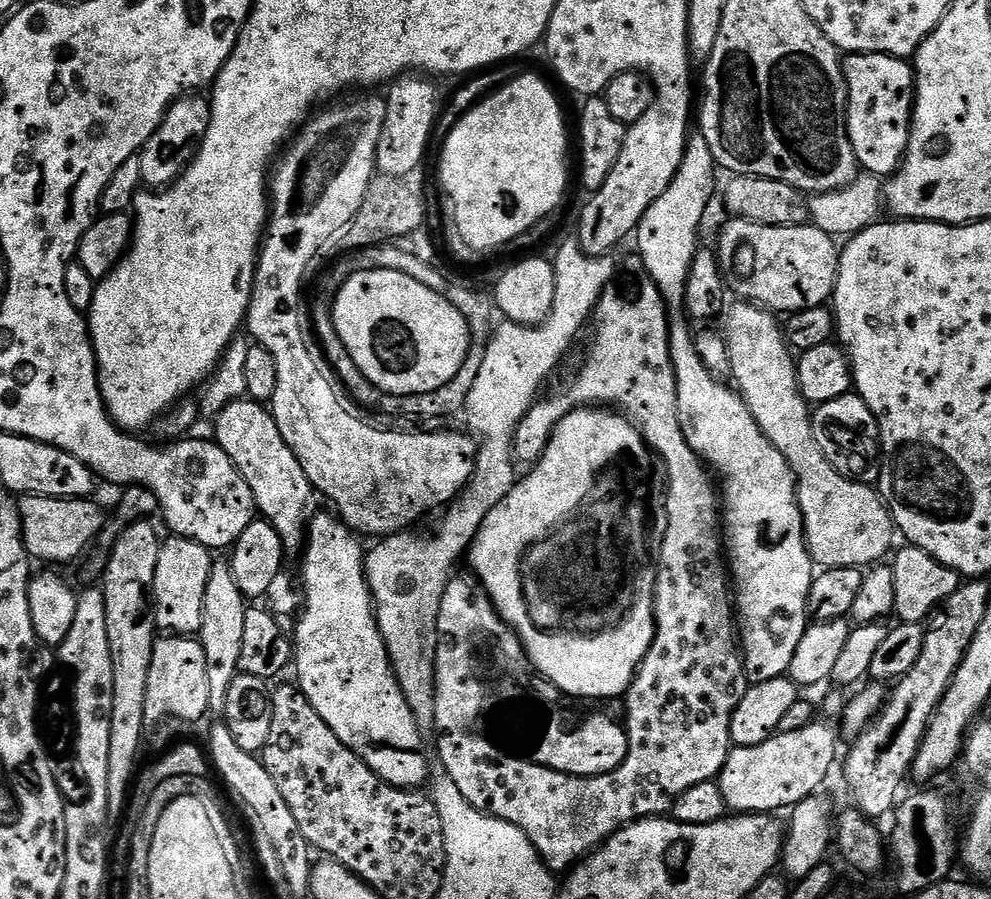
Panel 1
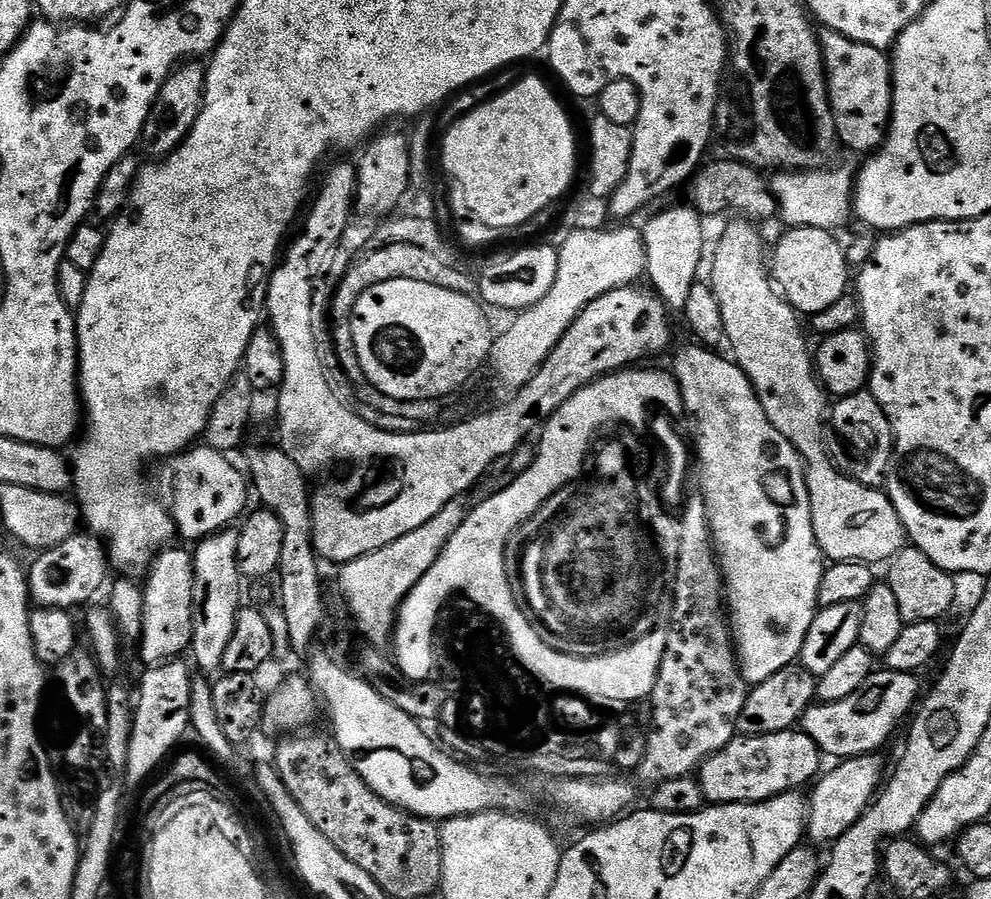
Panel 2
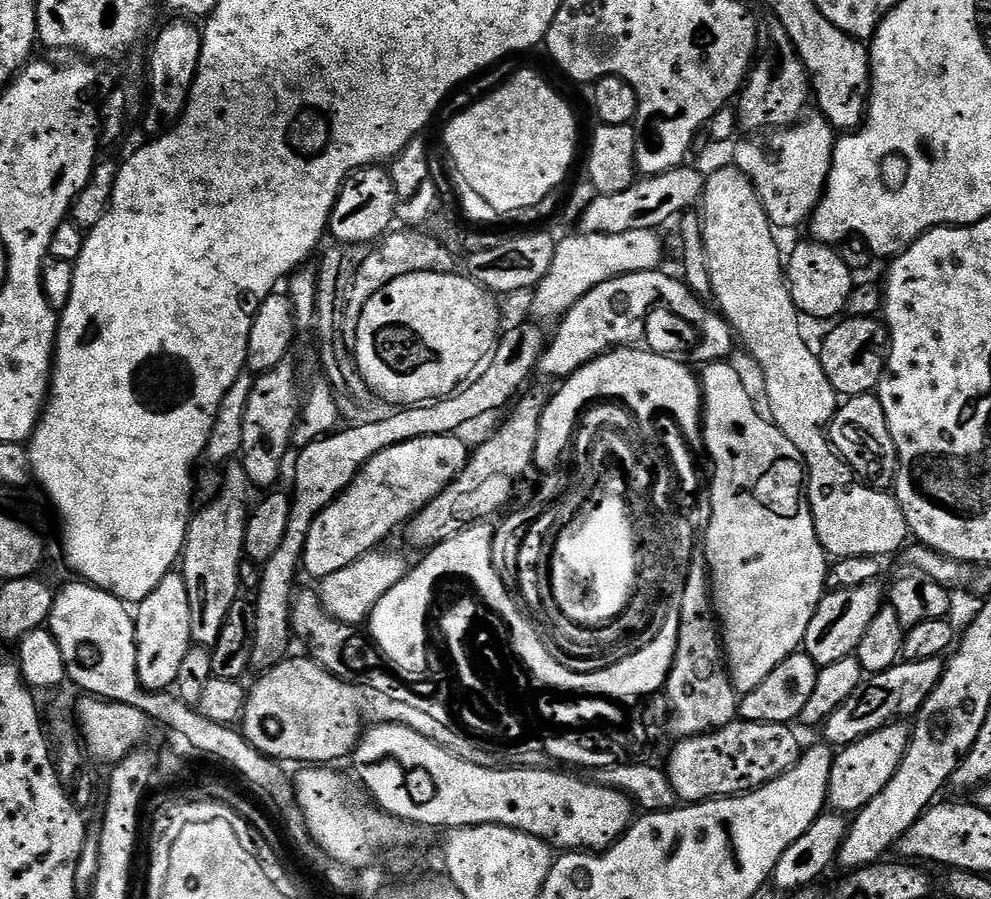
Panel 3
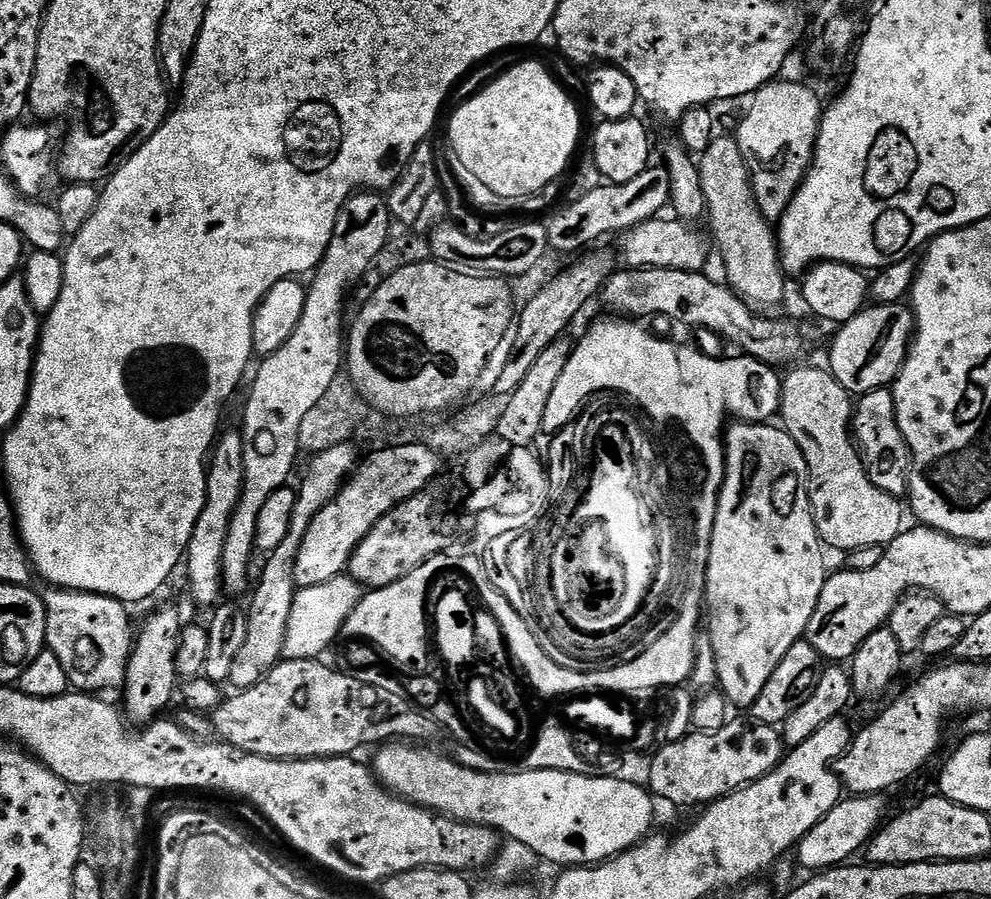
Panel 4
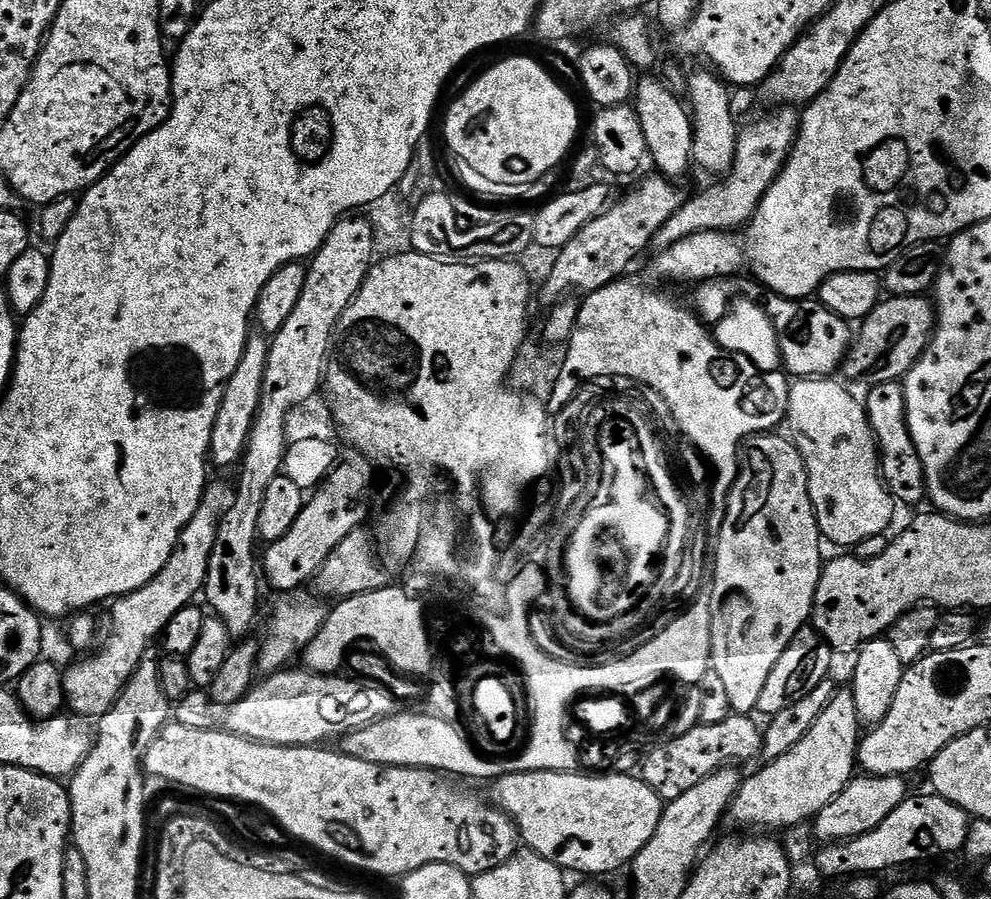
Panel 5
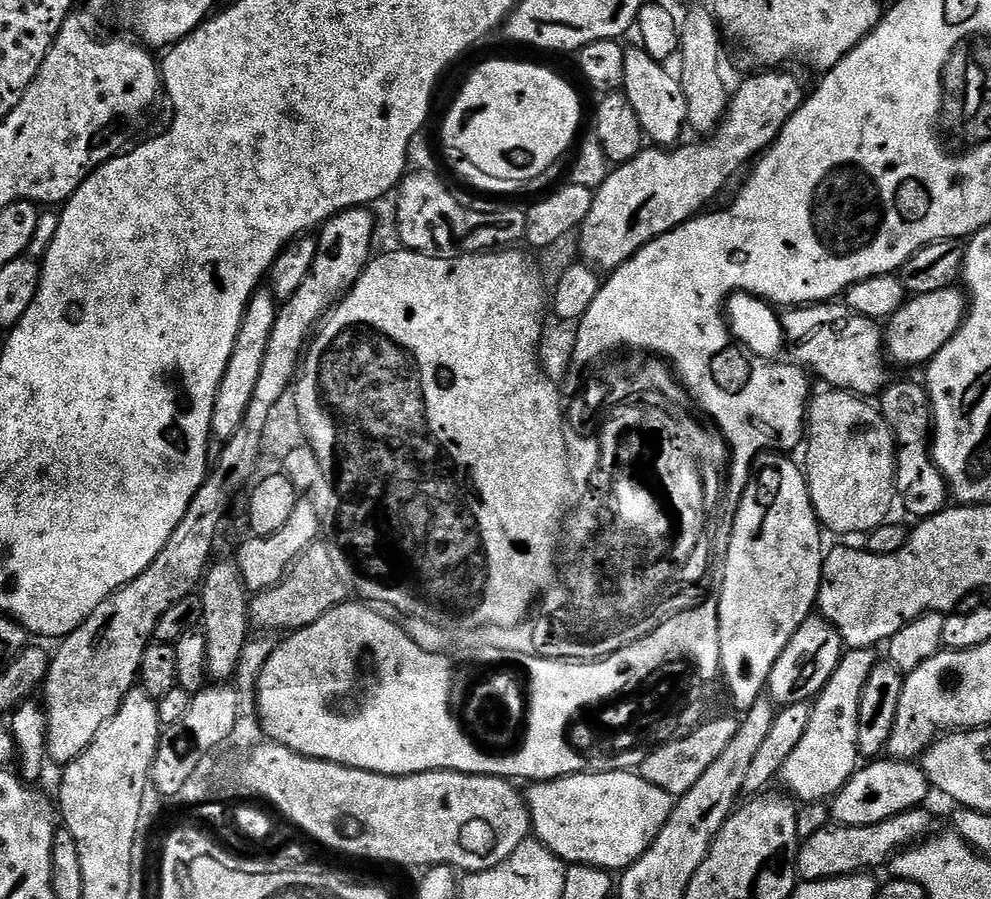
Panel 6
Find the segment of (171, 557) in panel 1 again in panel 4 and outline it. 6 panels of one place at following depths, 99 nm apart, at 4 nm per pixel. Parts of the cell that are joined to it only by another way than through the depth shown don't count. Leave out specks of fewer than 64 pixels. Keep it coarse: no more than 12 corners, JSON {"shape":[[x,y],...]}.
{"shape":[[160,608],[134,636],[122,711],[151,724],[178,692],[182,619]]}

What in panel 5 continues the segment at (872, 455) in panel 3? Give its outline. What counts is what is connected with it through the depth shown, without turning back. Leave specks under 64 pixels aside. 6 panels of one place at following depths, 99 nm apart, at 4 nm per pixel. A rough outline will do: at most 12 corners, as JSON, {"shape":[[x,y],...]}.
{"shape":[[903,383],[871,385],[880,475],[901,505],[926,496]]}

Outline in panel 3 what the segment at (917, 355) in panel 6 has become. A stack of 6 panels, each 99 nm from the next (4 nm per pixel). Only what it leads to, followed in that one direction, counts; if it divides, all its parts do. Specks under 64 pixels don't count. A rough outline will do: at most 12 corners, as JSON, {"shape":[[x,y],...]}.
{"shape":[[876,316],[841,319],[818,355],[841,397],[871,393],[890,343]]}

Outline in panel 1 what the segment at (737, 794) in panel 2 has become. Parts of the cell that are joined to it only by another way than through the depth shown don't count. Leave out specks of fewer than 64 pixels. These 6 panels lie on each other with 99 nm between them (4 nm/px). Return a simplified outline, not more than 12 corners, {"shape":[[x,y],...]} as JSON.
{"shape":[[813,722],[733,747],[718,783],[736,814],[821,791],[836,732]]}

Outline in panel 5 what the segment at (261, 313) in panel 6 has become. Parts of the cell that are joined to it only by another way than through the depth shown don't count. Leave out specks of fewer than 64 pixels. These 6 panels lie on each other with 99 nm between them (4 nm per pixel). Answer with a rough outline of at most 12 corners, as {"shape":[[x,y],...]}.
{"shape":[[256,330],[230,374],[208,454],[239,465],[260,409],[269,337]]}

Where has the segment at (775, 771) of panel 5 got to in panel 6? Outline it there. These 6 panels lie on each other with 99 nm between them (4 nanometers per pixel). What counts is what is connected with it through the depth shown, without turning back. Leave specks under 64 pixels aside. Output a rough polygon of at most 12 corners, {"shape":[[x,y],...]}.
{"shape":[[845,651],[779,783],[827,801],[861,759],[858,702],[878,662]]}

